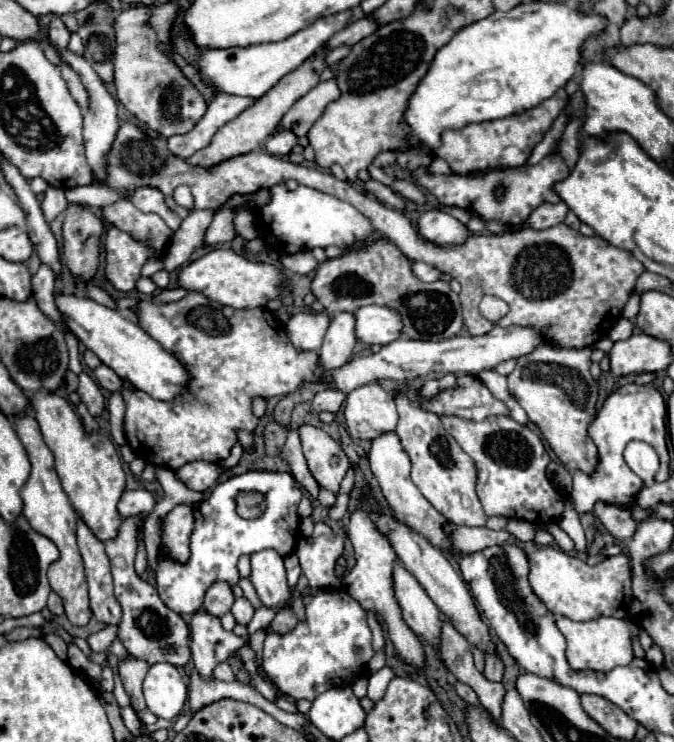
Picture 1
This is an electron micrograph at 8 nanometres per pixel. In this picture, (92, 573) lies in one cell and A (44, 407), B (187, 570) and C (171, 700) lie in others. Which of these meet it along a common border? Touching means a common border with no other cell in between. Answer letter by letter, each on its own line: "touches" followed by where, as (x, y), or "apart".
A: touches (90, 530)
B: apart
C: apart

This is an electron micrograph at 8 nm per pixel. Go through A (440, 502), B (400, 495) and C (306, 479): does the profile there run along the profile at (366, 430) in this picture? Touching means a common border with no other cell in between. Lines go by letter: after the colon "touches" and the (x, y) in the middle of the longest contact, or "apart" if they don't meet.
A: touches (397, 412)
B: touches (381, 435)
C: apart

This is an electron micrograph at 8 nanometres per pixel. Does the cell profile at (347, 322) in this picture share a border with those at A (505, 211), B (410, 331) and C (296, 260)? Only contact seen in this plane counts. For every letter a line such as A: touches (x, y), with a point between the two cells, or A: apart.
A: apart
B: touches (342, 312)
C: apart

